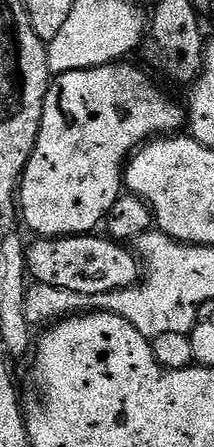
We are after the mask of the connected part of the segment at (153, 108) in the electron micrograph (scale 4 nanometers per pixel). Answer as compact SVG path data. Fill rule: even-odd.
M117 63L115 65L103 65L102 67L94 67L93 69L79 69L78 71L66 71L65 73L55 74L51 78L48 94L44 100L44 110L42 111L42 123L40 124L40 134L34 143L34 151L30 155L30 159L24 168L24 178L20 180L20 188L18 190L18 213L22 218L22 225L29 229L30 232L36 233L37 238L42 237L78 237L88 235L93 232L92 229L96 224L103 222L107 218L110 207L114 207L114 203L122 195L122 186L124 185L124 171L128 163L129 157L140 148L141 145L153 140L159 139L165 135L176 135L185 128L186 125L186 109L183 104L180 105L176 101L171 101L154 82L143 68L139 69L136 65L128 65L129 63Z

